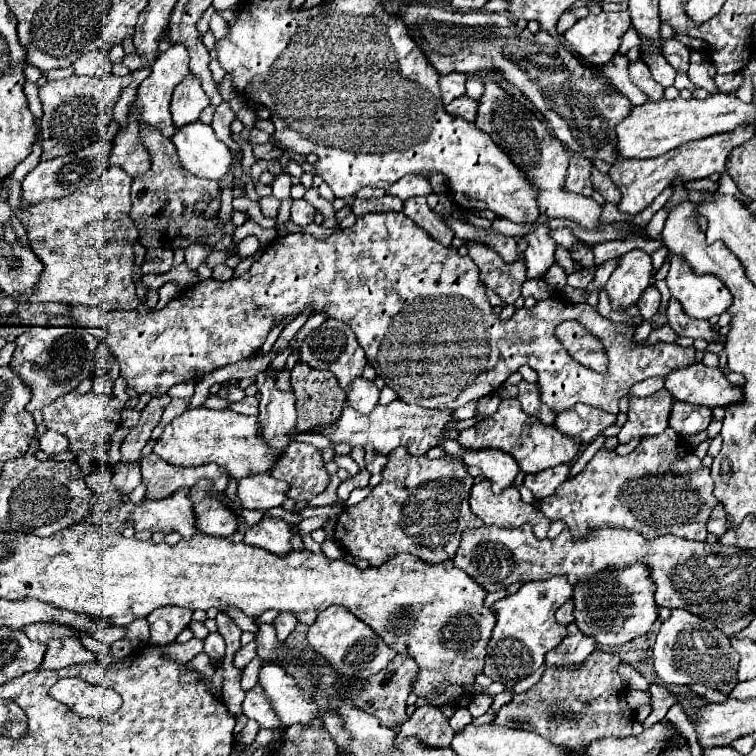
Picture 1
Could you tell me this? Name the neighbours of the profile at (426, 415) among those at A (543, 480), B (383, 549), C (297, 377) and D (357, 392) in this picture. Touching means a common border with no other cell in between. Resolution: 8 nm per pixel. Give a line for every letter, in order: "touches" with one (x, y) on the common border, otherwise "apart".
A: apart
B: touches (406, 450)
C: touches (329, 424)
D: touches (361, 412)

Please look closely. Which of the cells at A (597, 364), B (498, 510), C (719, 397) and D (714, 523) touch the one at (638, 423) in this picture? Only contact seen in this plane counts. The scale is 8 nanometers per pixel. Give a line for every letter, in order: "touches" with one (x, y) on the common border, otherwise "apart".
A: apart
B: apart
C: touches (669, 392)
D: apart

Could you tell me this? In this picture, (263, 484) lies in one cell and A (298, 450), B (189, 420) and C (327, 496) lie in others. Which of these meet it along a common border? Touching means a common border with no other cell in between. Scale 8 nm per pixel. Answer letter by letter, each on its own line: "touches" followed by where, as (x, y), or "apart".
A: touches (282, 480)
B: touches (253, 474)
C: apart

